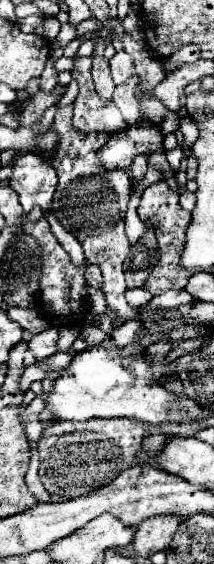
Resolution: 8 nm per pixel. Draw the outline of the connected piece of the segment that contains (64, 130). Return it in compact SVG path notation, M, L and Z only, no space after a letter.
M73 105L57 109L53 129L59 141L53 149L53 155L45 155L59 177L57 191L53 195L53 213L57 215L59 223L83 245L87 261L101 267L105 277L101 289L107 297L107 307L119 313L115 323L137 319L137 309L129 307L125 301L127 287L123 275L123 261L129 255L129 241L125 237L125 211L131 195L131 177L127 171L107 171L97 159L97 151L109 141L111 135L105 135L105 131L77 131L71 125L71 119Z

